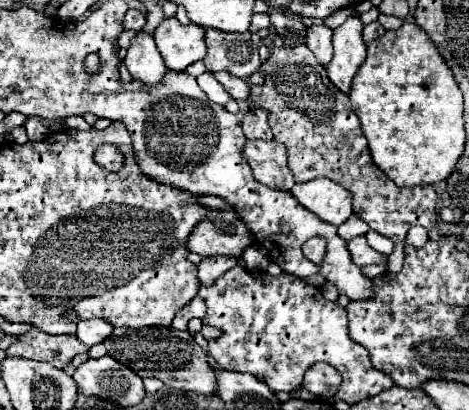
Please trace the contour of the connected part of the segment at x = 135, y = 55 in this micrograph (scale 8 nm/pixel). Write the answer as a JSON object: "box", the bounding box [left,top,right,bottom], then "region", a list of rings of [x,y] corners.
{"box":[124,32,168,86],"region":[[[138,32],[136,38],[132,40],[128,54],[124,58],[124,64],[126,64],[128,72],[132,74],[132,78],[136,82],[142,82],[144,86],[160,84],[168,70],[164,66],[164,58],[160,58],[154,38],[144,32]]]}

